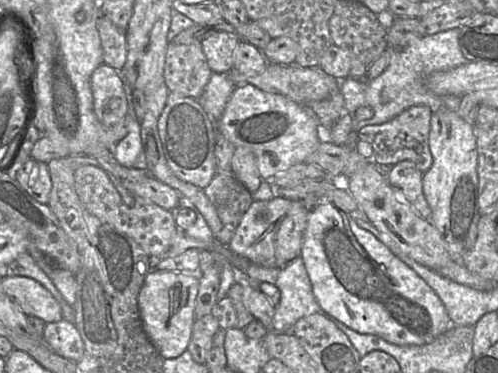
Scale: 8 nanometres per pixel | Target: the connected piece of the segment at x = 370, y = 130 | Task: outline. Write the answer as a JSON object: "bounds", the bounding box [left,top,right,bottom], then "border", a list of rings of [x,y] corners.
{"bounds":[358,105,433,173],"border":[[[414,105],[404,110],[390,121],[379,125],[368,125],[359,129],[358,139],[371,144],[375,164],[395,165],[401,161],[413,162],[423,173],[433,163],[429,149],[429,132],[432,111],[423,105]]]}

